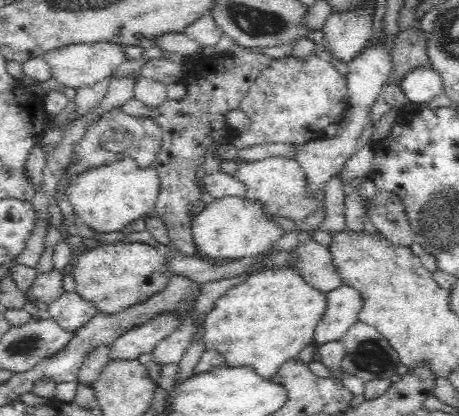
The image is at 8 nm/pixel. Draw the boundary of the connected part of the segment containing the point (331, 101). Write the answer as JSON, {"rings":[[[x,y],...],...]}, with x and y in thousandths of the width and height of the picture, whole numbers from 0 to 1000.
{"rings":[[[636,135],[588,151],[545,207],[521,262],[542,281],[542,303],[508,334],[514,358],[582,344],[662,349],[706,327],[706,308],[736,300],[760,257],[754,188],[708,135],[654,147]]]}

